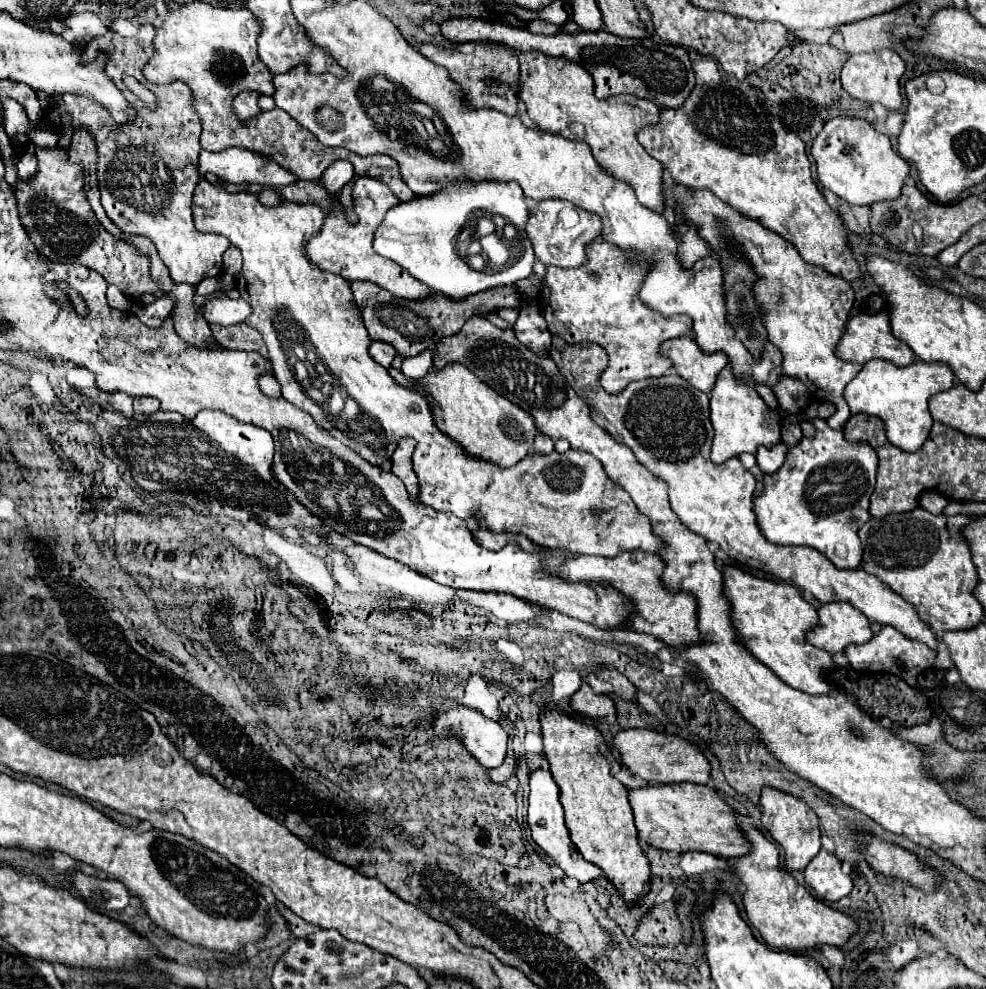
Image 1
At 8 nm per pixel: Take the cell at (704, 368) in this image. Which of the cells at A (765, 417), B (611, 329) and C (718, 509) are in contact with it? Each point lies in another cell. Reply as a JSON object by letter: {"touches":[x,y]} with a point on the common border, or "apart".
{"A":{"touches":[716,377]},"B":{"touches":[665,341]},"C":{"touches":[689,383]}}

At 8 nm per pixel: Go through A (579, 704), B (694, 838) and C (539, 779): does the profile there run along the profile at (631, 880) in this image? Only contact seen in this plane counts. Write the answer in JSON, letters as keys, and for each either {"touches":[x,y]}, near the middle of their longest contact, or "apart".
{"A":{"touches":[586,720]},"B":{"touches":[634,818]},"C":{"touches":[566,826]}}

